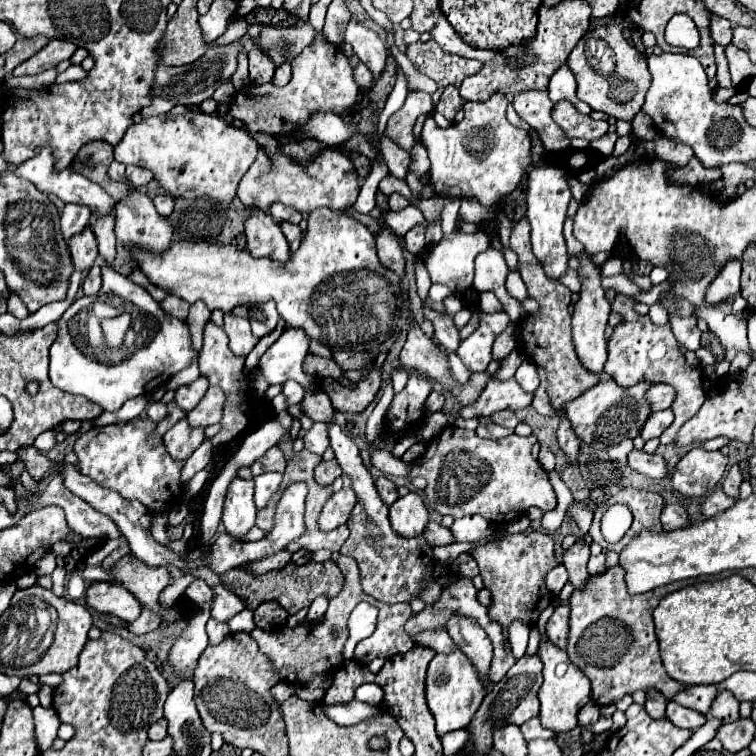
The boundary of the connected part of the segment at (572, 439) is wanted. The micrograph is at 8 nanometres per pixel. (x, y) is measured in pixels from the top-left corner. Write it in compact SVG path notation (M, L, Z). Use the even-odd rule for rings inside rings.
M561 413L561 425L557 429L557 443L561 445L565 457L571 461L571 463L577 463L579 459L579 439L577 435L571 431L571 425L565 417L565 413Z

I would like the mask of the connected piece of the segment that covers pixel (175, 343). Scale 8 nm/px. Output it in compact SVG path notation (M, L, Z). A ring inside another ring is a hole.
M101 259L101 279L103 279L103 285L101 285L101 291L97 295L81 297L81 301L75 301L63 313L63 317L57 321L59 323L59 337L55 339L55 343L51 345L51 351L49 351L51 353L49 355L49 379L51 379L53 387L57 387L61 391L71 391L75 395L83 395L89 401L101 405L103 411L117 411L127 399L151 393L153 389L165 385L171 375L179 373L181 369L187 369L193 363L193 359L197 359L199 351L191 343L191 333L189 333L189 327L187 327L185 321L179 321L177 317L165 313L161 309L161 305L147 293L145 287L131 283L125 275L117 273L113 267L107 267L107 263L103 263L103 259ZM99 299L105 299L105 301L107 299L139 301L139 317L137 317L137 311L133 309L135 319L131 319L131 325L129 325L131 331L129 331L129 335L125 335L125 339L119 347L111 347L103 339L103 335L99 335L99 333L95 337L89 335L91 307Z

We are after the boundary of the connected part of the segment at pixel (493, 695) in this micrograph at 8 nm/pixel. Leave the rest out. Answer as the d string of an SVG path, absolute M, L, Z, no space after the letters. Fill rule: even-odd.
M525 655L521 657L509 671L507 675L493 685L493 689L485 695L479 711L475 713L473 721L469 723L469 731L473 737L473 753L487 753L491 751L491 727L495 725L495 713L503 715L501 719L507 719L507 723L521 725L523 721L529 721L539 715L539 699L537 699L537 689L541 685L541 659L539 655Z

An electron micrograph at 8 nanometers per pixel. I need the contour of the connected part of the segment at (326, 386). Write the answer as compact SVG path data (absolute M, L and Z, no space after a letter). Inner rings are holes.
M367 365L365 371L369 373L355 387L347 387L335 379L321 379L319 389L327 391L337 411L363 411L373 401L381 383L381 369L373 369L373 365Z

